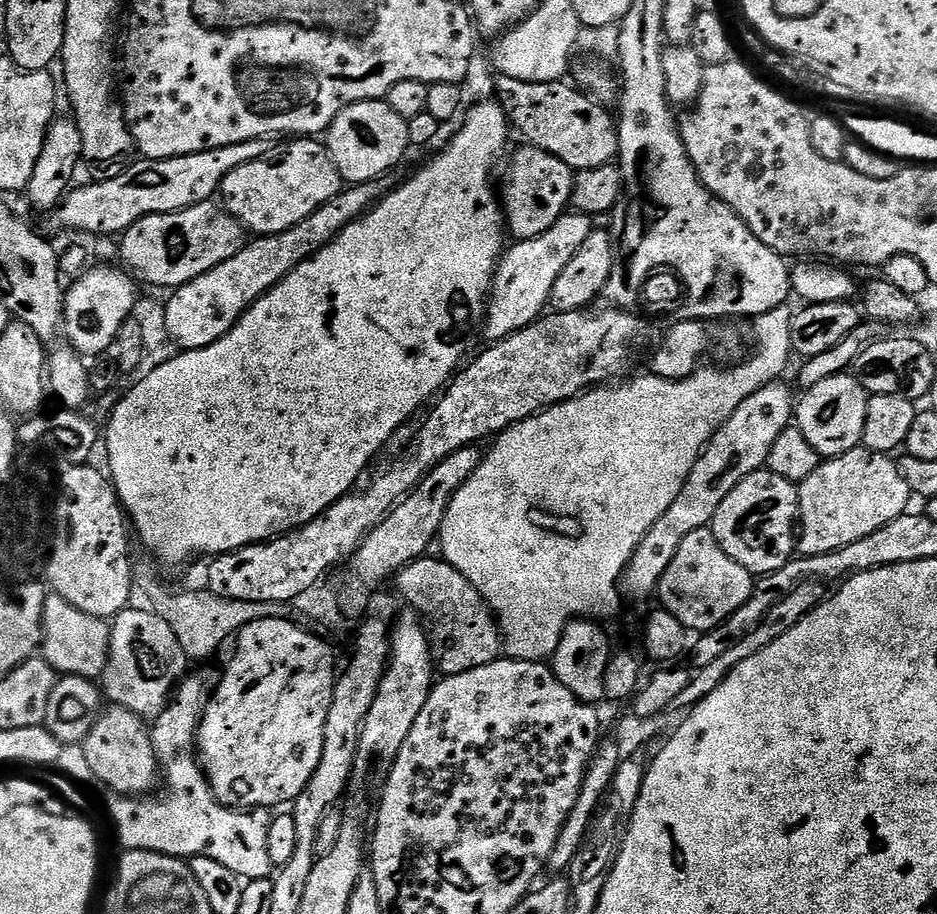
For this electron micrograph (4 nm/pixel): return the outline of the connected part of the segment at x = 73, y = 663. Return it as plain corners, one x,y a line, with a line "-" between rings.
55,594
49,595
47,599
45,599
42,605
42,659
46,661
57,674
63,674
64,676
81,676
82,679
91,681
103,677
104,667
108,665
108,651
110,650
111,637
112,629
109,621
105,619
105,617
86,614
82,610
70,606
70,602
66,602
66,598

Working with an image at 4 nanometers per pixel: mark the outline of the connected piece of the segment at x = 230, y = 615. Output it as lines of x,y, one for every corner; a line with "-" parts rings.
138,552
138,555
136,553
133,555
131,561
132,584
128,607
162,618
173,630
174,636
178,638
183,652
194,662
210,657
218,647
228,639
231,641
250,622
272,617
289,619
294,612
292,604
238,602
237,600
224,599
207,590
171,594
156,578
162,571
162,566
158,560
147,553

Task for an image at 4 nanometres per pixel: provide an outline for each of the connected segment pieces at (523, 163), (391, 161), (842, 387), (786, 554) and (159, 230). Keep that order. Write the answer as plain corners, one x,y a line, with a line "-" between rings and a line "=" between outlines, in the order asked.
523,146
511,153
507,161
508,173
504,176
502,188
502,211
506,232
513,241
529,240
546,234
558,218
569,211
572,198
574,172
566,162
560,161
546,150
=
367,100
346,106
334,118
334,122
328,128
326,133
326,147
328,153
332,156
334,166
340,172
341,181
349,185
365,184
371,180
378,180
382,176
389,175
393,170
392,167
403,158
407,152
410,152
408,143
408,122
403,120
384,100
=
850,374
831,376
807,389
803,395
801,400
799,397
794,408
794,424
795,427
802,430
802,434
806,434
806,442
810,442
810,446
814,446
814,450
820,457
841,456
850,450
861,447
866,430
866,406
868,405
869,393
864,391
863,386
853,376
=
761,470
742,478
730,494
718,506
711,522
711,530
718,546
734,558
746,571
763,578
769,576
772,572
777,572
782,566
786,566
788,561
794,556
794,536
792,540
792,531
797,531
798,517
800,514
800,493
797,485
791,484
786,478
778,478
778,474
=
209,202
181,212
144,216
122,233
118,243
119,263
137,281
175,290
226,262
226,258
234,258
244,248
246,229
219,203

